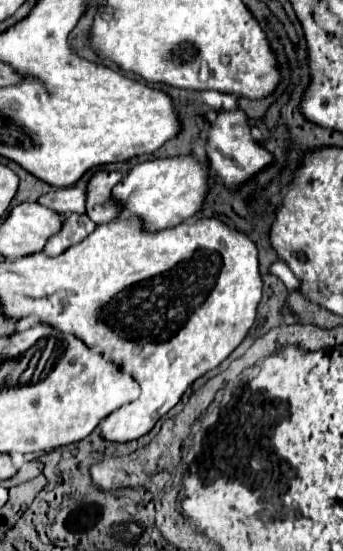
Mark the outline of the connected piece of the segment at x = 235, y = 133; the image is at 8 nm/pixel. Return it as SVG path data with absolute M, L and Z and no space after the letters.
M218 110L216 122L210 122L206 130L206 158L216 178L220 178L228 188L246 182L250 176L260 172L272 162L272 154L266 152L250 134L250 122L246 114L238 110Z

